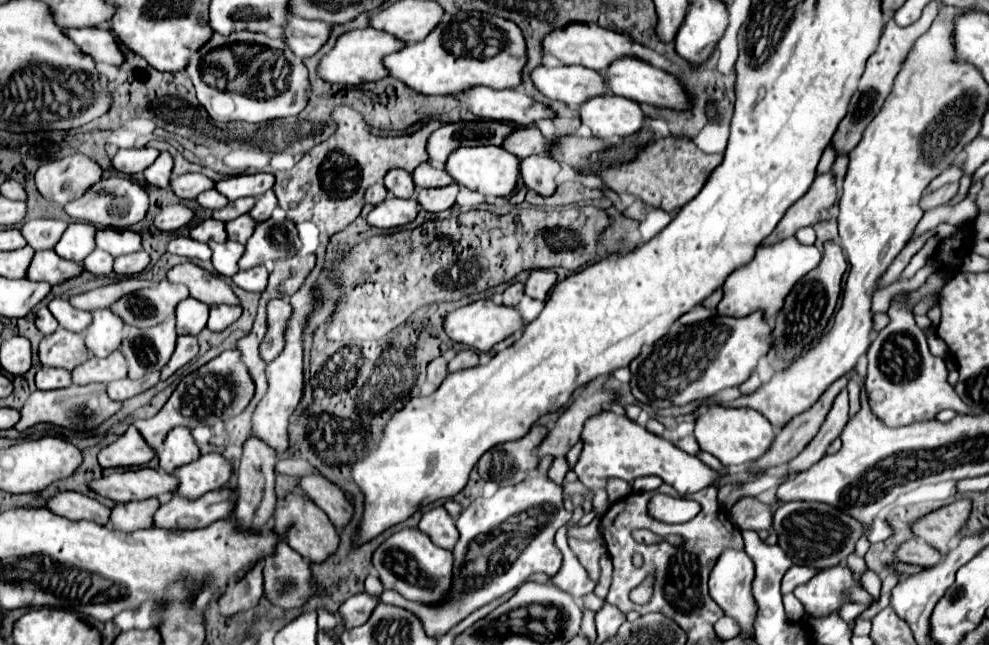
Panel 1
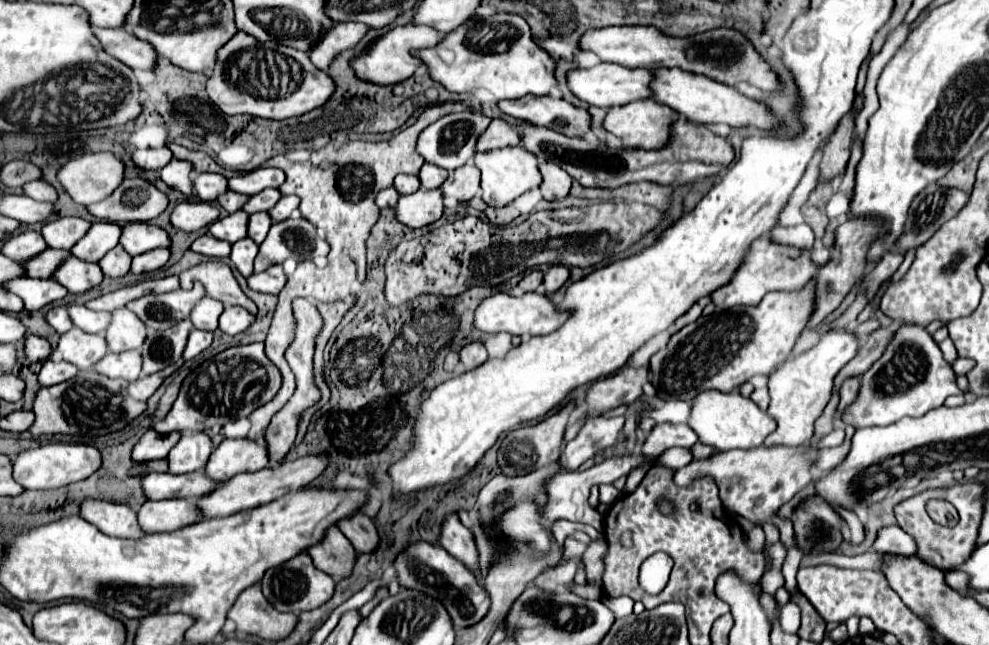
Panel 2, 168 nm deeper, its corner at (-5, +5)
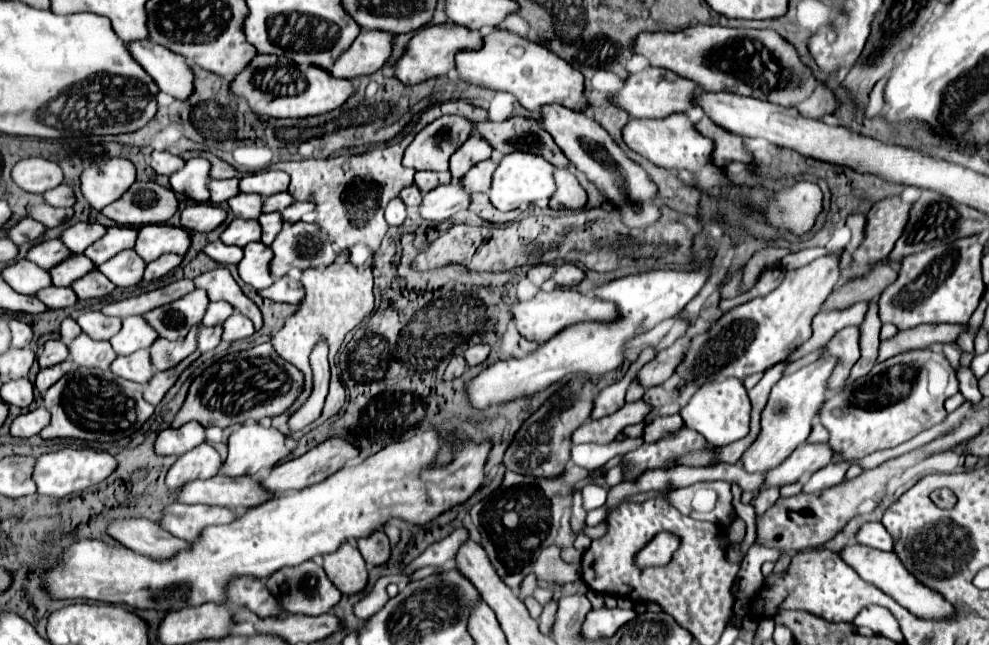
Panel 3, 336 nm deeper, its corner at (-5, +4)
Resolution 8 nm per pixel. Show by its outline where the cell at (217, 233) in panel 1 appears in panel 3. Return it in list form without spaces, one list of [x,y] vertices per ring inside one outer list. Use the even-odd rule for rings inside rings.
[[[232,220],[220,234],[220,240],[224,244],[234,244],[244,248],[250,242],[260,240],[260,224],[258,220]]]

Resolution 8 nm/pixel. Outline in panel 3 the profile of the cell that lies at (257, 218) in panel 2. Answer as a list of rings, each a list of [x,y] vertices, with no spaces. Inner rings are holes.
[[[274,212],[274,214],[262,214],[262,216],[258,218],[258,222],[260,222],[260,226],[262,226],[262,244],[270,246],[272,240],[276,238],[276,234],[278,234],[280,228],[282,228],[282,216],[280,216],[278,212]]]

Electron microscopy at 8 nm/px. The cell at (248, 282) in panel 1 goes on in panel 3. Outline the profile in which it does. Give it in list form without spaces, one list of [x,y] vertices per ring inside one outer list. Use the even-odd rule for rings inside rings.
[[[282,276],[278,278],[270,288],[266,290],[258,290],[258,294],[262,298],[268,298],[272,302],[288,302],[288,304],[298,304],[304,296],[304,288],[298,280],[290,278],[290,276]]]

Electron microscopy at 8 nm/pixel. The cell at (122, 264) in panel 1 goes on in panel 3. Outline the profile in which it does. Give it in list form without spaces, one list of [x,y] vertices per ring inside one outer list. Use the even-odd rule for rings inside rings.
[[[162,254],[160,258],[156,258],[154,262],[146,264],[146,270],[144,270],[144,280],[156,280],[164,274],[168,274],[170,270],[174,270],[178,264],[182,262],[182,256],[178,254]]]

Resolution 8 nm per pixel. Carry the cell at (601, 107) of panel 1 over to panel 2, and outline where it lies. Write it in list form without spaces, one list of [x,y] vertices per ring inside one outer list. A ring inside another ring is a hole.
[[[654,99],[650,101],[634,101],[630,105],[624,107],[612,107],[606,109],[608,115],[604,119],[604,129],[616,137],[620,137],[624,141],[624,145],[628,145],[630,149],[662,149],[668,145],[670,141],[670,131],[672,131],[672,123],[674,123],[674,109],[670,109],[668,105],[656,103]]]

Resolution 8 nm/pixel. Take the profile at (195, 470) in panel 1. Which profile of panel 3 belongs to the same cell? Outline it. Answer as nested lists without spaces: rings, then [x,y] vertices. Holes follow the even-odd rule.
[[[244,424],[240,430],[232,432],[228,438],[228,456],[222,464],[222,474],[236,476],[256,476],[260,470],[274,468],[280,460],[284,460],[288,448],[284,444],[284,434],[274,428],[262,428],[260,424]]]

